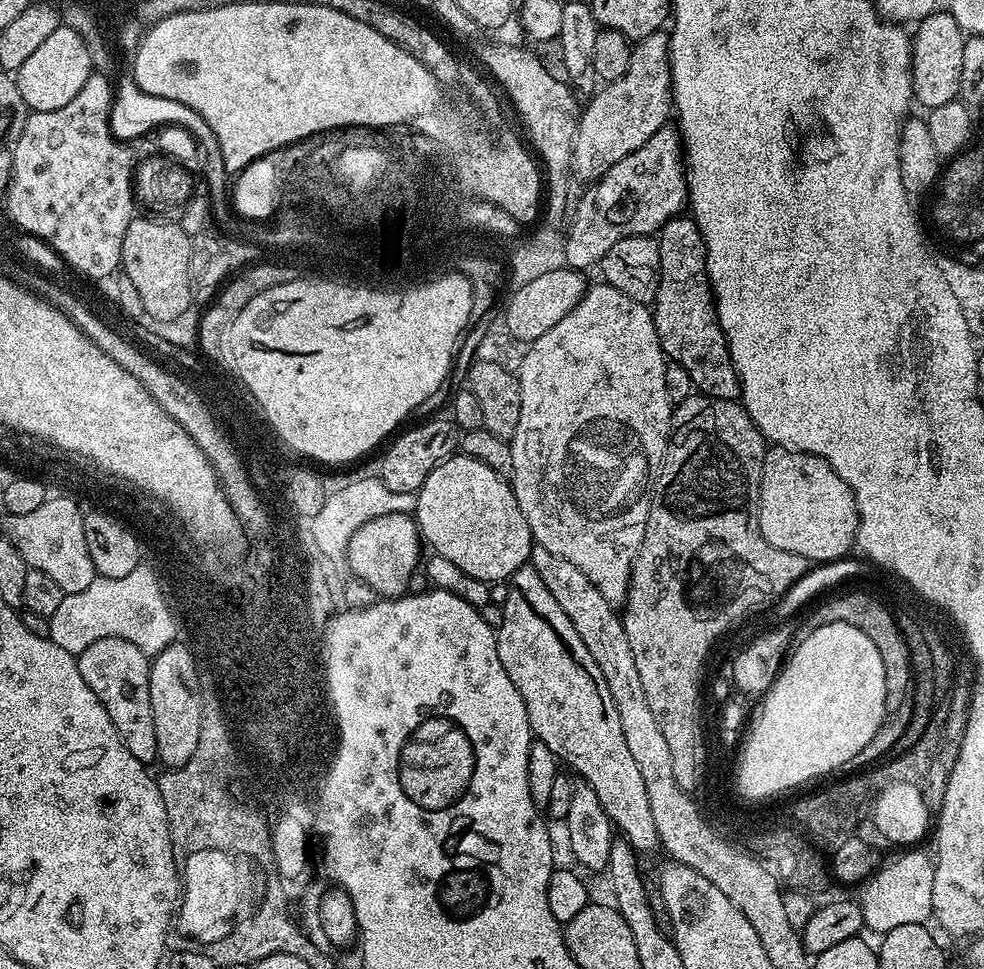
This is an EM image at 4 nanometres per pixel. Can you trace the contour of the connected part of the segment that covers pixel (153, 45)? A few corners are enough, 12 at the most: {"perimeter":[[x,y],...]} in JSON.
{"perimeter":[[333,8],[170,14],[131,75],[235,173],[324,124],[436,104]]}

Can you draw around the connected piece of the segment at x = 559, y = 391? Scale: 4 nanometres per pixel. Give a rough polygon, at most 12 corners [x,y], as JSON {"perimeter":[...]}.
{"perimeter":[[593,283],[518,375],[532,539],[628,596],[674,405]]}

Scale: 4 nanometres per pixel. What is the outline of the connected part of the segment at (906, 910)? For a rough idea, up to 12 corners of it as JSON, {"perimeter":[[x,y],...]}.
{"perimeter":[[918,850],[864,885],[865,927],[925,923],[935,863]]}

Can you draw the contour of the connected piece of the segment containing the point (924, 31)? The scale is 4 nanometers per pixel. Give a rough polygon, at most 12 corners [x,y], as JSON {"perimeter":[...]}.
{"perimeter":[[947,10],[915,25],[912,95],[957,99],[966,34]]}

